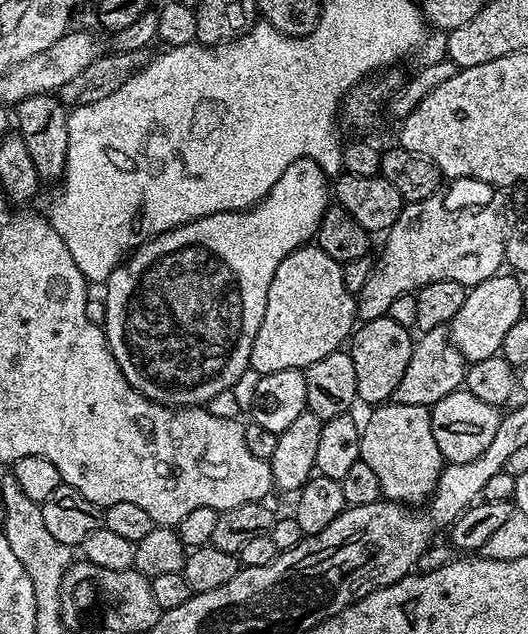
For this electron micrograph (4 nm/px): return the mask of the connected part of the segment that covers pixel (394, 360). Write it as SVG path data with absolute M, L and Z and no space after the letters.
M388 317L366 319L354 330L347 350L355 361L357 398L362 404L365 402L368 405L380 405L392 400L395 385L399 385L399 380L403 378L407 361L411 361L415 339L409 335L412 335L410 328L399 325Z

